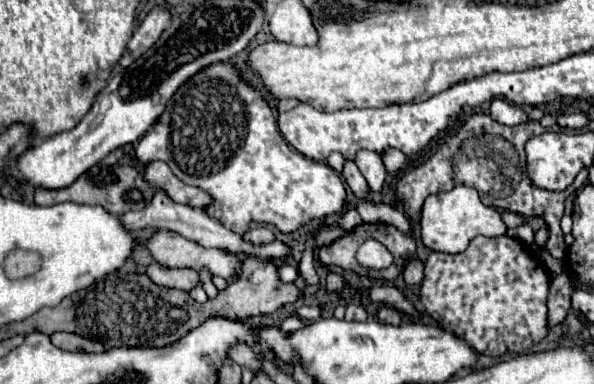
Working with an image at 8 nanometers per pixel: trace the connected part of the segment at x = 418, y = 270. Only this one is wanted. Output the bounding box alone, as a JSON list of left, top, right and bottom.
[404,258,424,286]

